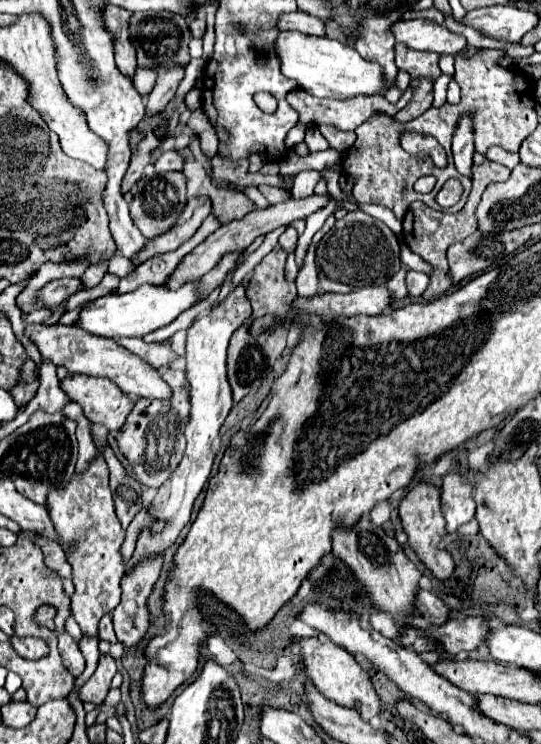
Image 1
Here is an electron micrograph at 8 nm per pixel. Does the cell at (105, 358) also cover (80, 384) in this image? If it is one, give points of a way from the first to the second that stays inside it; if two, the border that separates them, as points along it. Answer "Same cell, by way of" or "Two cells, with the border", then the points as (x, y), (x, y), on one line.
Two cells, with the border (72, 374), (110, 379), (123, 393), (134, 399)

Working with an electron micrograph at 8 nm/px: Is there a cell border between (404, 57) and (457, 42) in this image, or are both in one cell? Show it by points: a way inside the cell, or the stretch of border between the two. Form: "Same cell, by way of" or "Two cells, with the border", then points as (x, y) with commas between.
Two cells, with the border (396, 43), (402, 43), (404, 46), (409, 47), (409, 49), (416, 49), (417, 51), (430, 51), (440, 53), (440, 55)

